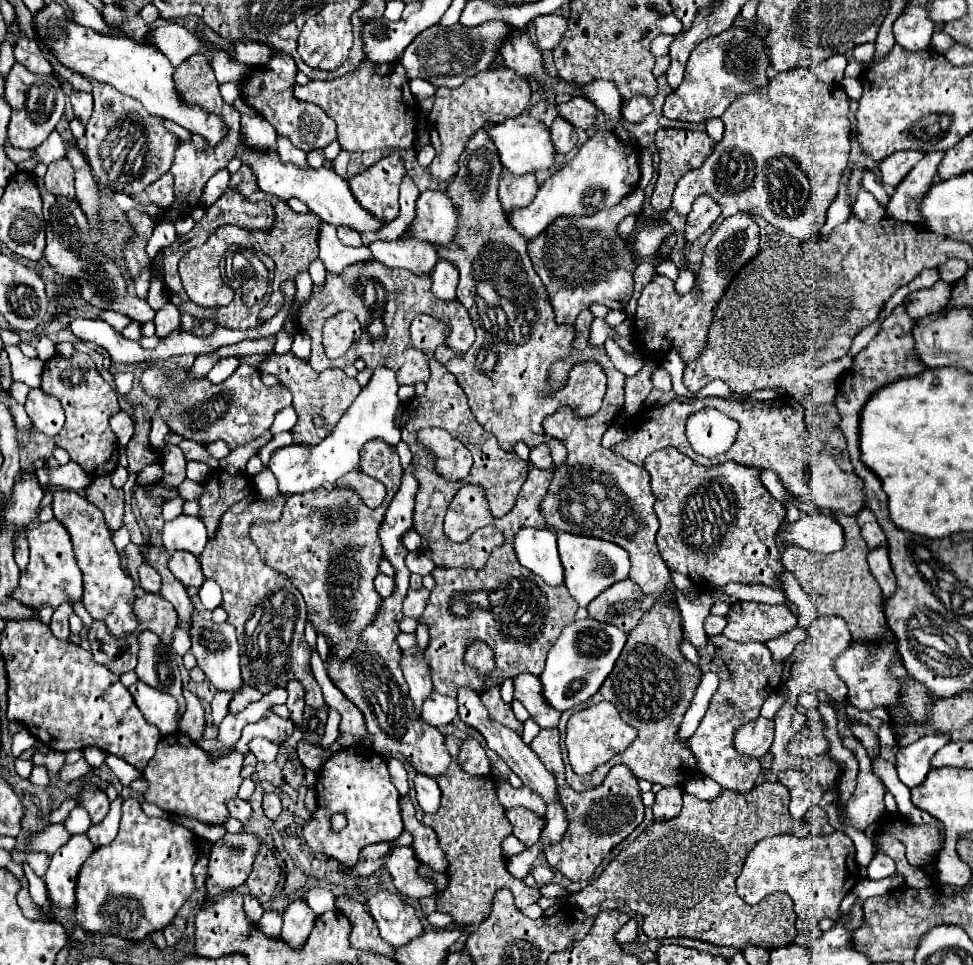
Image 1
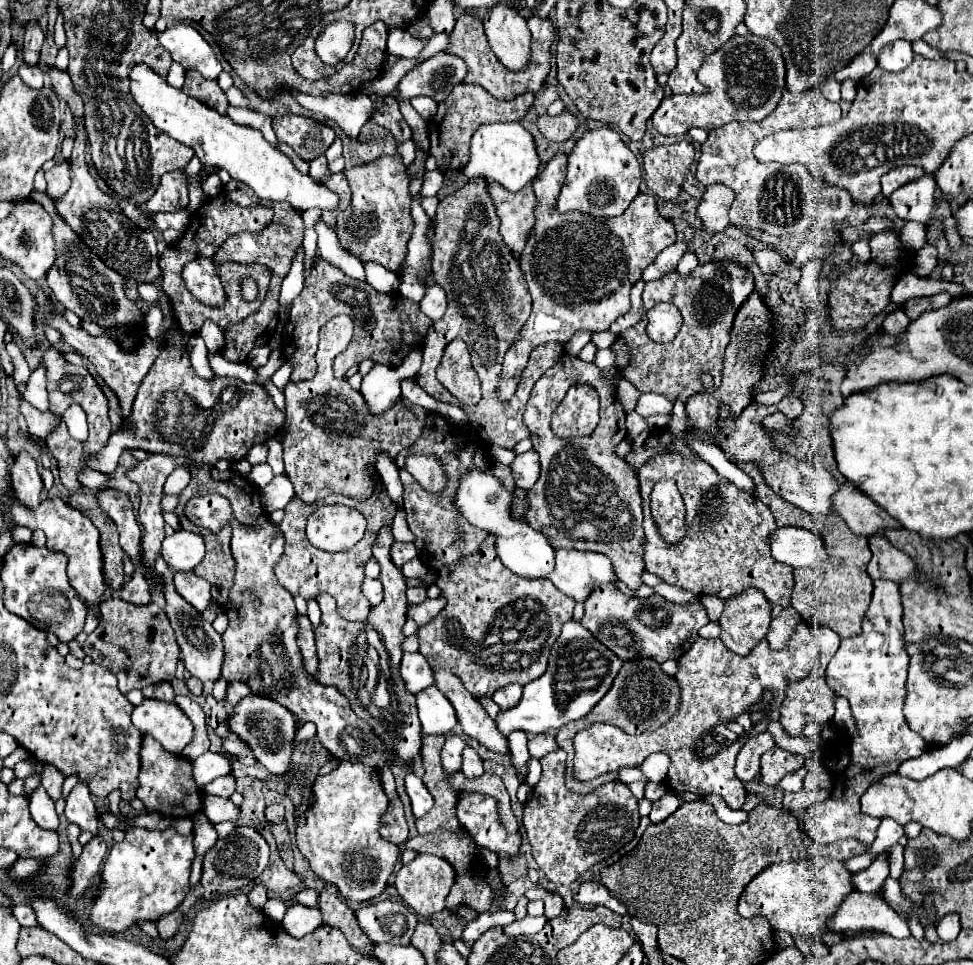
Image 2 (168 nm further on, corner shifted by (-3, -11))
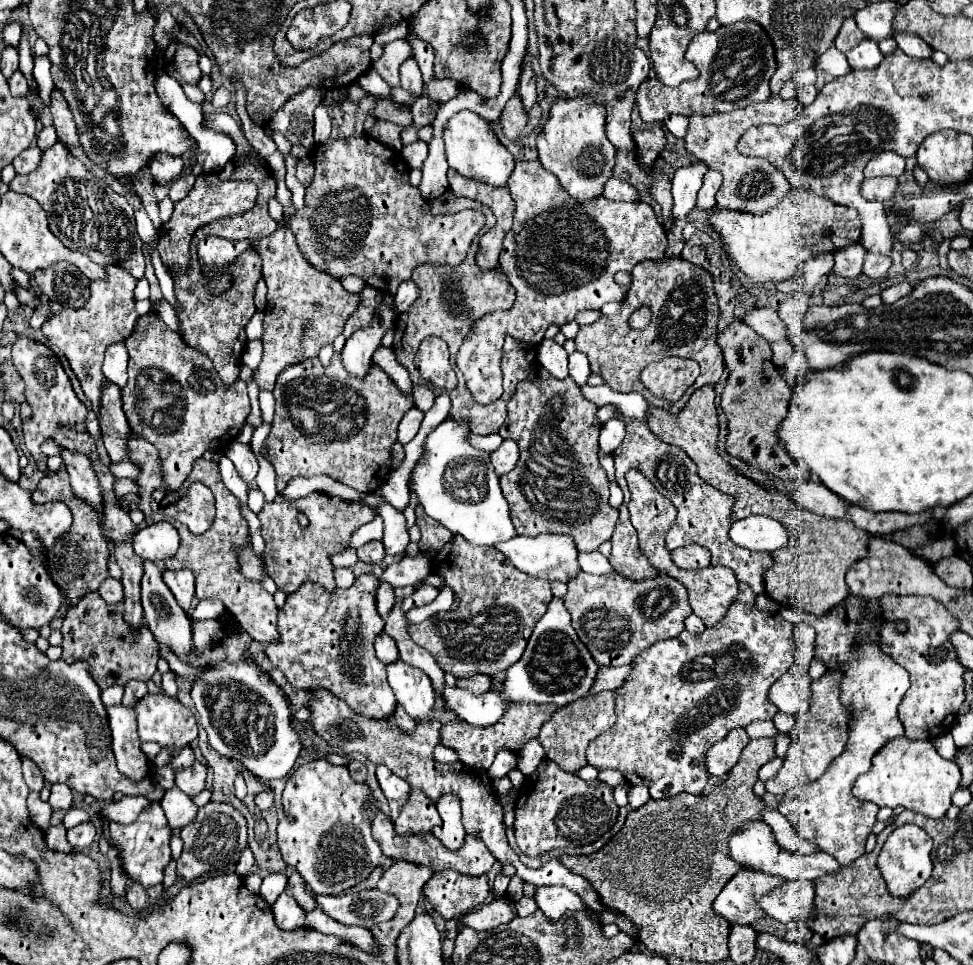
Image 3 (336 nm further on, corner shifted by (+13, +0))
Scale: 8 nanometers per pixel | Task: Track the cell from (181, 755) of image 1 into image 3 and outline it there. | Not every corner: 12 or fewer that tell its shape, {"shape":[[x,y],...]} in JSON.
{"shape":[[106,706],[118,770],[146,778],[134,710]]}

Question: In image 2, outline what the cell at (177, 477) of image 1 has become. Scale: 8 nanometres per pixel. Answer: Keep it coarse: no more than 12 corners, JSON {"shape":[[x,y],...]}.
{"shape":[[162,555],[166,615],[192,677],[222,677],[222,635],[172,587]]}

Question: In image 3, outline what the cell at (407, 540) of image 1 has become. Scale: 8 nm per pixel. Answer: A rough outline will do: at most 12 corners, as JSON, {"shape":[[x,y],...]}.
{"shape":[[380,542],[364,544],[356,550],[358,560],[378,564],[386,552]]}

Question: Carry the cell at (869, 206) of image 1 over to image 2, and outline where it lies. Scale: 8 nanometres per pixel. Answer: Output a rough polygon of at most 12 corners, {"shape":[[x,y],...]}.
{"shape":[[860,237],[852,245],[862,263],[870,261],[870,237]]}

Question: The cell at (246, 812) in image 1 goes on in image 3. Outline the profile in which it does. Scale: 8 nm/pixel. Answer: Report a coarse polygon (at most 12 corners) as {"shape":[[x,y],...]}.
{"shape":[[194,760],[176,772],[176,786],[194,796],[204,790],[206,764]]}

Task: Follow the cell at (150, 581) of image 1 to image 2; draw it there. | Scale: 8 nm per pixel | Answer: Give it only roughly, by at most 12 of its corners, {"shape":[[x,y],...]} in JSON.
{"shape":[[134,571],[124,583],[122,599],[134,605],[150,603],[148,579]]}

